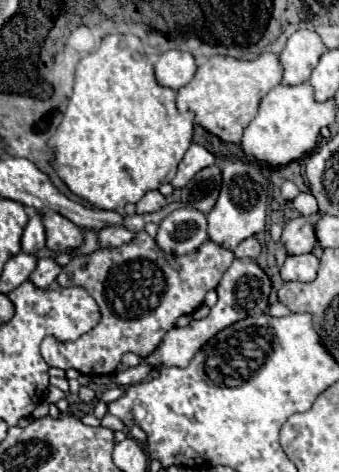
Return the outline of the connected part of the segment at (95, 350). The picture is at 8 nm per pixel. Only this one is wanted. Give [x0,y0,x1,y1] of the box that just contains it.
[42,230,234,376]

